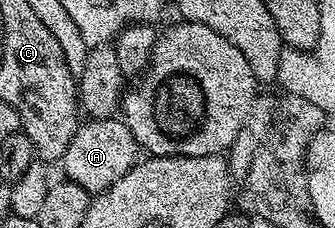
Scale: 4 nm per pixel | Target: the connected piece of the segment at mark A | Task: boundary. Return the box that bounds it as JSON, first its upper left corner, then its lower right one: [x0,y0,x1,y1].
[61,117,141,196]

